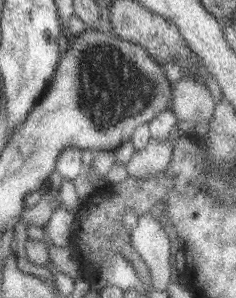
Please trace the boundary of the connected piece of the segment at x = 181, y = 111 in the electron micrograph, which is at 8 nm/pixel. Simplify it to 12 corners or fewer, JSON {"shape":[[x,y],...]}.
{"shape":[[202,82],[171,86],[169,110],[179,123],[208,122],[215,106]]}

